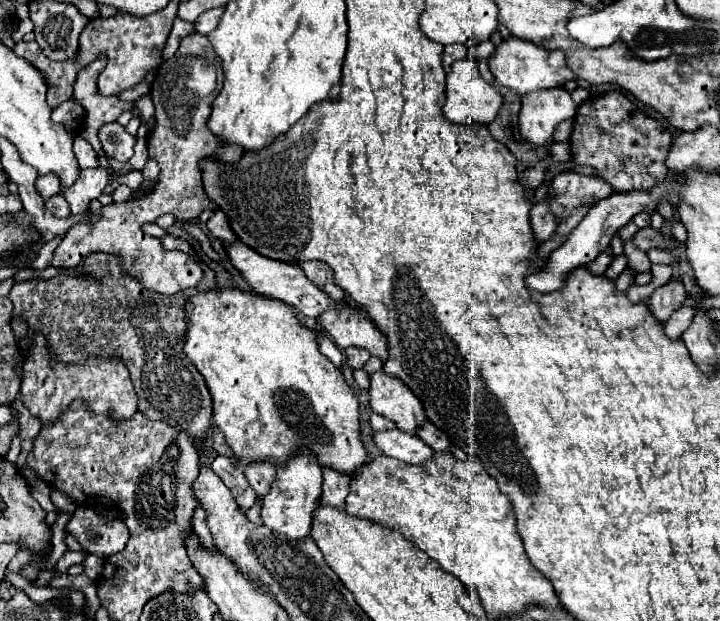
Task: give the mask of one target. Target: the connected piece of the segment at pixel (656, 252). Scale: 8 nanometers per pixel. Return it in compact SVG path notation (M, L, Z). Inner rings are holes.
M651 248L651 250L647 252L647 256L649 256L649 260L651 260L653 264L671 264L671 262L673 262L673 256L671 256L669 252L661 250L661 248Z

